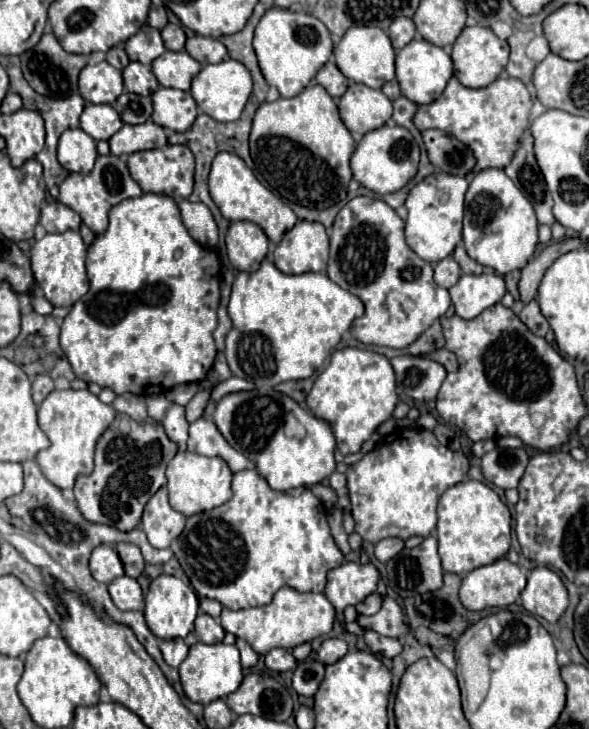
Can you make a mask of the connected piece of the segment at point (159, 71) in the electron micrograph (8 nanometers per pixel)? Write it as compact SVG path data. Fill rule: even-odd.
M185 50L183 52L165 52L153 62L153 72L155 78L159 80L161 86L167 88L177 88L177 90L189 90L191 80L199 74L201 64L191 58Z

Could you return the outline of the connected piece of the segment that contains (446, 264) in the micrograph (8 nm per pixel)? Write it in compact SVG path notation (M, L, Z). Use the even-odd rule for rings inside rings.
M447 256L445 260L435 264L435 282L439 286L451 288L451 286L457 284L459 278L461 278L461 268L459 268L459 264L451 256Z

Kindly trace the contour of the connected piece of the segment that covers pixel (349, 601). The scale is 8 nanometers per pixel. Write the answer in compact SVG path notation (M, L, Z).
M345 562L329 572L325 596L331 600L331 604L335 604L336 619L342 626L345 624L343 610L347 606L357 606L367 596L375 594L377 584L379 570L371 562Z

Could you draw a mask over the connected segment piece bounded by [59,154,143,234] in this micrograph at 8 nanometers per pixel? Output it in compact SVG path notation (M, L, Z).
M99 156L91 174L69 174L67 180L59 186L59 202L67 204L71 210L79 212L83 224L87 224L95 234L103 234L107 230L107 214L113 206L127 198L143 196L139 184L131 178L125 158L121 156Z

